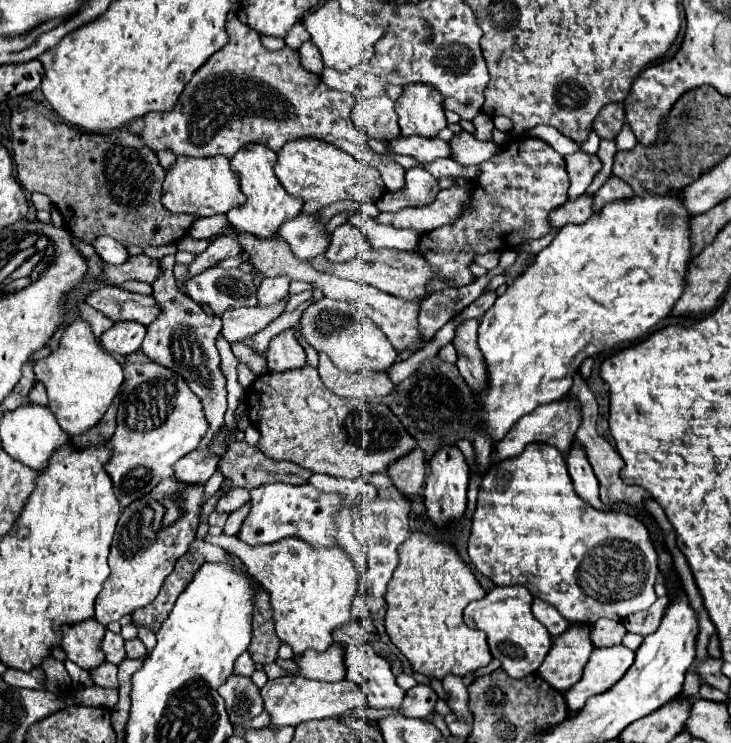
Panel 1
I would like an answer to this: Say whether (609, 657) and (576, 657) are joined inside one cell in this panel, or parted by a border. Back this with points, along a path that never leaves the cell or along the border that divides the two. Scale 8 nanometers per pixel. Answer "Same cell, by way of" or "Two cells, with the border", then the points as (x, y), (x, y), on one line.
Two cells, with the border (563, 693), (581, 679), (584, 672), (583, 668), (585, 668), (587, 660), (591, 657), (594, 647)

